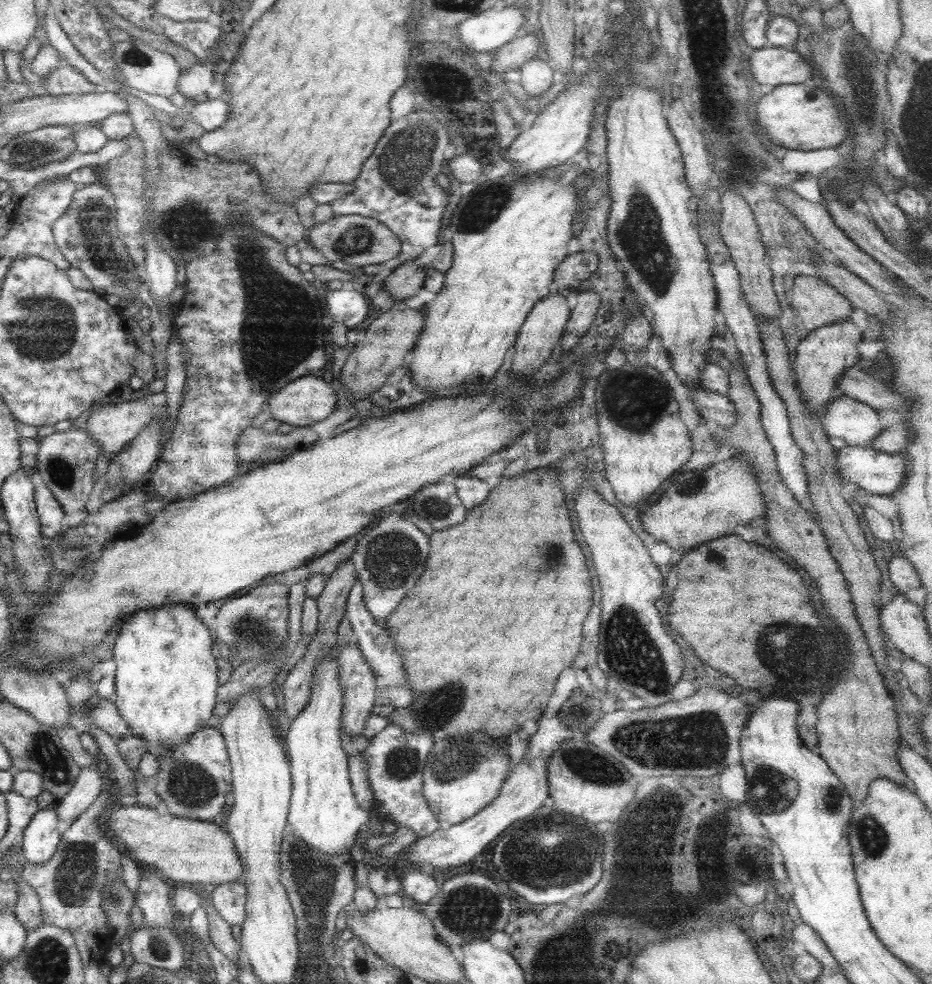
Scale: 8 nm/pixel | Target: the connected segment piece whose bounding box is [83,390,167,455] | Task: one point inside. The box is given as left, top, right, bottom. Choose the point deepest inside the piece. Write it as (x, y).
(113, 426)

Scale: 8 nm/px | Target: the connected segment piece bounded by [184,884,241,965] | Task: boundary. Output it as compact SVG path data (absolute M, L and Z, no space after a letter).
M184 884L184 886L194 890L199 895L199 898L201 898L200 906L204 908L208 917L209 936L212 944L214 944L214 946L220 950L228 960L231 960L231 962L236 965L236 962L241 960L240 947L239 943L236 942L232 935L230 924L228 924L228 922L226 922L226 920L216 912L216 908L211 905L210 896L206 896L204 893L204 886L196 884Z

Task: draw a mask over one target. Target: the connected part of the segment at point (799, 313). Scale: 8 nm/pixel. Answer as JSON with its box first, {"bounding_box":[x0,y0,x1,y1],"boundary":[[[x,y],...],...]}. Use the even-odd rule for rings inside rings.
{"bounding_box":[790,275,852,332],"boundary":[[[799,275],[790,292],[791,308],[805,332],[850,319],[852,304],[819,278]]]}

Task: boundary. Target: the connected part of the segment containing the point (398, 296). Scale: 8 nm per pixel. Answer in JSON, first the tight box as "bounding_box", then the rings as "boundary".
{"bounding_box":[384,260,426,302],"boundary":[[[417,260],[404,262],[384,280],[384,291],[390,293],[395,302],[404,302],[413,298],[426,279],[426,269]]]}

